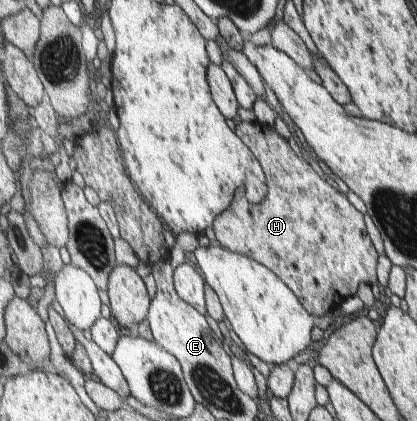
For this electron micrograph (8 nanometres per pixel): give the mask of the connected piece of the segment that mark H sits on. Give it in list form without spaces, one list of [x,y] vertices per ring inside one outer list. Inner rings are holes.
[[[242,121],[235,130],[261,162],[269,179],[270,191],[262,204],[251,203],[246,194],[237,195],[231,207],[214,221],[213,229],[218,243],[232,252],[255,258],[272,269],[317,317],[339,309],[348,297],[357,296],[361,285],[375,283],[380,253],[368,232],[366,215],[329,181],[325,181],[315,171],[317,167],[314,164],[313,169],[311,165],[307,165],[305,159],[311,157],[301,158],[295,155],[289,141],[283,139],[273,127],[256,121]]]

